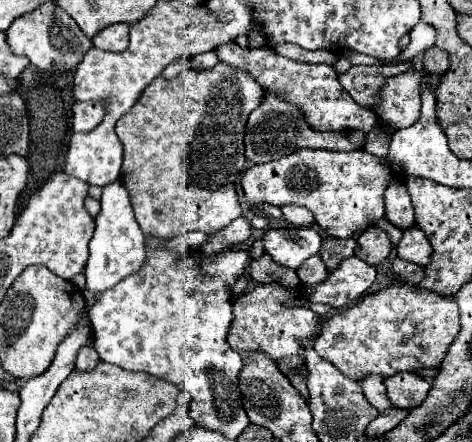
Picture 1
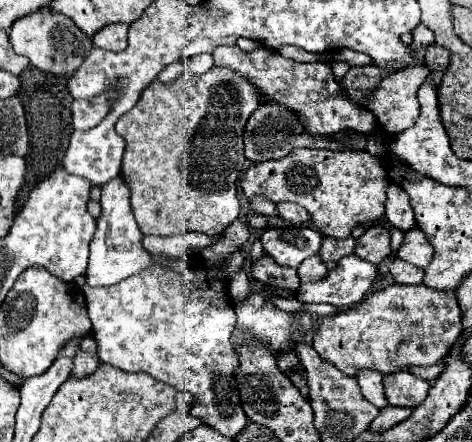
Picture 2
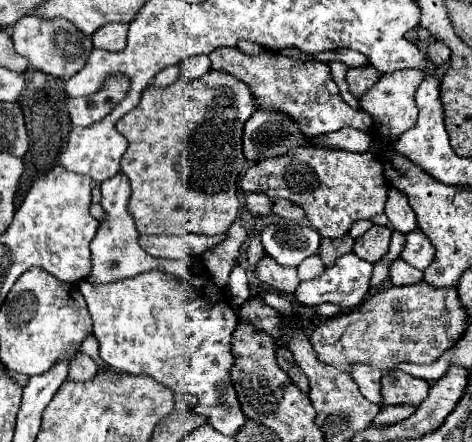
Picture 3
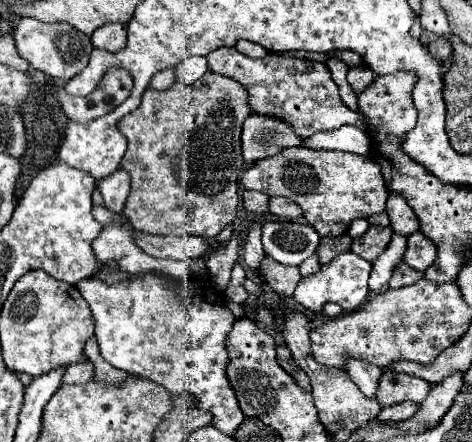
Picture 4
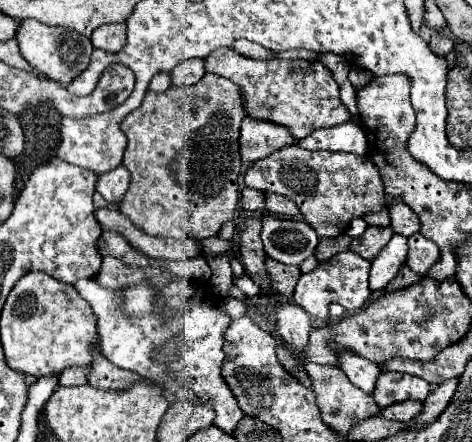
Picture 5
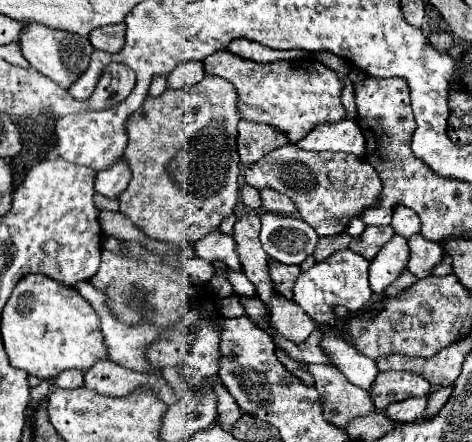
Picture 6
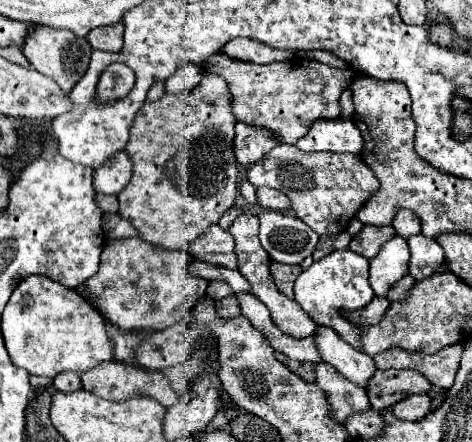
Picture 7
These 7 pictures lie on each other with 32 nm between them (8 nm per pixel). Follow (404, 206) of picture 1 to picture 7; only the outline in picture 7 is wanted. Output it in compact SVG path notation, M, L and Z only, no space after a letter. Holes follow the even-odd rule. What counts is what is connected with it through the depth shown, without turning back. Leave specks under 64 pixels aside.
M400 210L400 212L396 214L392 226L396 228L398 236L402 236L402 238L406 238L406 240L408 240L410 236L422 232L420 220L418 220L418 216L416 216L412 210Z

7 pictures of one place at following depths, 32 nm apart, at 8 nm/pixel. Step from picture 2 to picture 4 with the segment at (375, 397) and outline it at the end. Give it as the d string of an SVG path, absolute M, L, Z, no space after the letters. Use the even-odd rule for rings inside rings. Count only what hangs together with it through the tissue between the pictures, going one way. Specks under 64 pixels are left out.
M348 358L344 362L344 372L350 376L350 380L368 396L374 398L376 396L376 388L378 388L378 378L382 374L380 368L376 368L374 364L366 362L366 360L358 360L358 358Z

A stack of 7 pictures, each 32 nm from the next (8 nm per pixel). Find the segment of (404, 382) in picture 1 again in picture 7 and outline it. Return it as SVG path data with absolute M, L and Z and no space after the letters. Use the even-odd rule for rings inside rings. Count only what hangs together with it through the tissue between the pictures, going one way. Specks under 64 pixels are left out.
M412 368L376 370L366 386L368 400L374 410L388 408L412 394L428 394L430 390L432 384L428 378Z

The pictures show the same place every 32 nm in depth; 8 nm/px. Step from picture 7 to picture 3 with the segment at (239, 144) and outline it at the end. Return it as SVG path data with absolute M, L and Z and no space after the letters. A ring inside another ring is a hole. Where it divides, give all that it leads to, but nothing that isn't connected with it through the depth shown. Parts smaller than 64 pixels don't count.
M254 112L244 124L242 150L248 162L282 156L292 146L304 146L304 144L308 144L308 138L300 136L300 130L296 128L296 124L292 124L292 120L288 120L288 116L274 116L274 112Z

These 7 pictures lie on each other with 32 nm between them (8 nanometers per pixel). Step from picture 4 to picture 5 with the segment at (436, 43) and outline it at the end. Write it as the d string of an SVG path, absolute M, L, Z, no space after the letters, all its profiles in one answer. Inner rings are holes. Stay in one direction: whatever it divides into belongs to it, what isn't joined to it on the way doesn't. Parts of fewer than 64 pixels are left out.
M438 34L438 36L432 36L432 38L430 38L430 48L432 48L436 54L440 54L440 56L448 56L448 54L452 52L452 48L454 48L454 40L452 40L450 36Z

